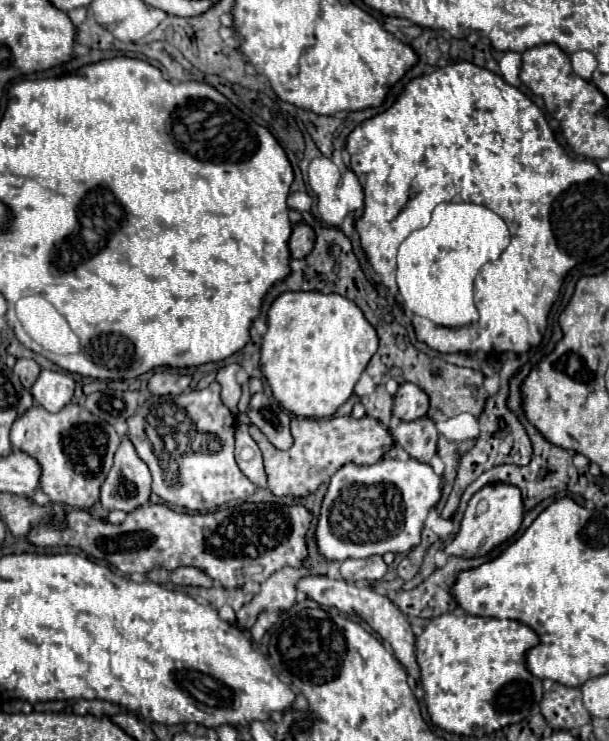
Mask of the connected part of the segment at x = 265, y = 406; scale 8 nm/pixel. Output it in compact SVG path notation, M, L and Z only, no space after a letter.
M257 392L249 404L251 422L269 438L269 442L279 450L289 450L293 446L293 436L289 430L289 414L279 406L277 400L267 398L263 392Z

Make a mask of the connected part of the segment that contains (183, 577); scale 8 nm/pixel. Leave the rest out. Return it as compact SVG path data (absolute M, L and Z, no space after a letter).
M177 568L175 572L171 572L171 582L173 584L181 584L181 586L203 586L203 588L211 588L213 580L207 578L207 574L203 574L203 570L199 568Z

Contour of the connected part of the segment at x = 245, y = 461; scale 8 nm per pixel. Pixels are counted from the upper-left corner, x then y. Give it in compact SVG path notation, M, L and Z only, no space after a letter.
M237 424L235 430L235 458L239 470L259 488L267 488L267 476L263 468L263 454L255 440L249 436L247 424Z

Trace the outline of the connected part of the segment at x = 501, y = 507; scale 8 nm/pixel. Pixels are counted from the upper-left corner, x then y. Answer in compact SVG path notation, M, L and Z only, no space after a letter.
M495 482L483 486L471 500L465 510L459 534L445 546L447 554L457 554L457 556L473 556L473 554L487 554L501 542L509 540L511 536L517 534L519 526L523 522L523 500L521 500L521 490L517 486L505 484L505 482Z

